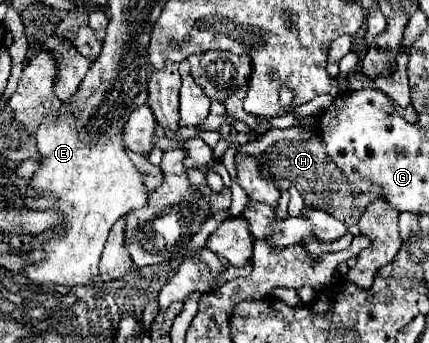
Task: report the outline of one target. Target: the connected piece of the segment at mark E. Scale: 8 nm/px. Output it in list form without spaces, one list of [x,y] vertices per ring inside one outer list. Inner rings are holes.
[[[67,101],[67,109],[63,113],[59,113],[53,103],[45,103],[45,107],[47,117],[35,133],[37,149],[43,159],[29,185],[55,195],[55,207],[63,211],[63,225],[67,225],[67,231],[65,237],[57,241],[45,241],[43,249],[47,259],[25,267],[25,275],[37,285],[91,285],[93,277],[99,273],[99,257],[113,223],[129,211],[145,207],[149,191],[143,183],[141,171],[127,155],[123,133],[101,143],[83,143],[77,133],[77,115],[81,115],[81,105]]]

